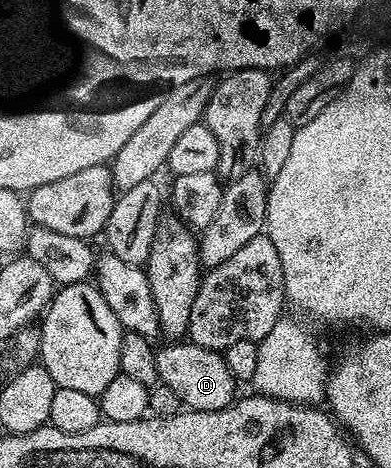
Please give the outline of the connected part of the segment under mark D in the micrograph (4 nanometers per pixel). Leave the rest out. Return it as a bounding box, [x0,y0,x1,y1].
[155,340,237,410]

